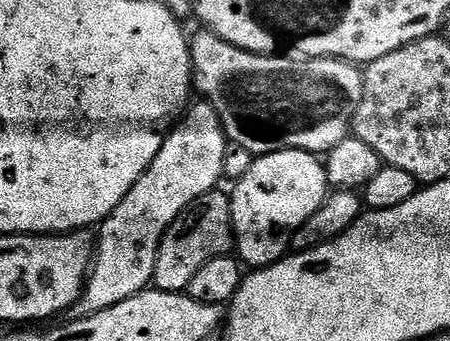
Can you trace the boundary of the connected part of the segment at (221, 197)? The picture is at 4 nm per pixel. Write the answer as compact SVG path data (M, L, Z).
M212 191L201 195L180 215L175 222L167 228L167 234L159 242L159 254L157 255L157 267L153 278L154 288L163 289L166 293L181 293L186 290L188 283L209 263L209 259L226 257L232 252L235 243L235 230L231 227L231 199L226 192Z

